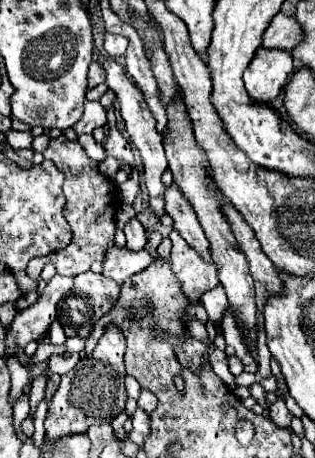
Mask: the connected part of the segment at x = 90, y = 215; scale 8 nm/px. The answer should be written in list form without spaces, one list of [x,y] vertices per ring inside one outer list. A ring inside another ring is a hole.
[[[63,135],[58,138],[51,138],[48,150],[44,152],[44,158],[51,160],[64,172],[64,196],[66,196],[66,220],[72,226],[72,242],[50,256],[34,258],[28,264],[28,272],[32,278],[38,278],[44,264],[52,262],[57,273],[64,276],[76,276],[82,272],[88,272],[94,262],[102,262],[104,252],[114,244],[114,212],[118,208],[118,190],[112,180],[104,178],[98,172],[98,162],[88,158],[88,154],[82,150],[78,142],[72,142]]]

